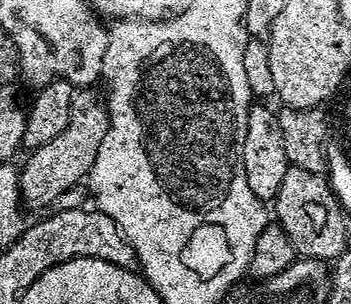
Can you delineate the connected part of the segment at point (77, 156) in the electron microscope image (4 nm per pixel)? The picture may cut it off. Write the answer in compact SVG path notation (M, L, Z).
M78 89L73 98L69 123L45 146L34 149L19 172L17 192L31 208L43 208L63 196L78 180L86 181L91 174L93 162L97 162L97 150L101 150L101 141L108 129L106 101L95 92L96 89Z

